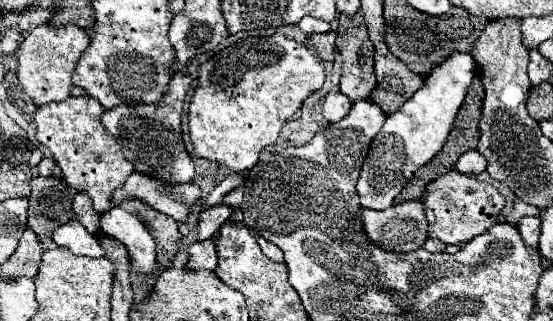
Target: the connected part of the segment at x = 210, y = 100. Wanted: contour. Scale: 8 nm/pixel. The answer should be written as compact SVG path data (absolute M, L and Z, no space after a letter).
M280 33L236 41L198 69L198 85L188 109L194 153L218 161L230 171L252 169L258 163L260 151L278 139L282 125L322 83L324 67L302 43Z

